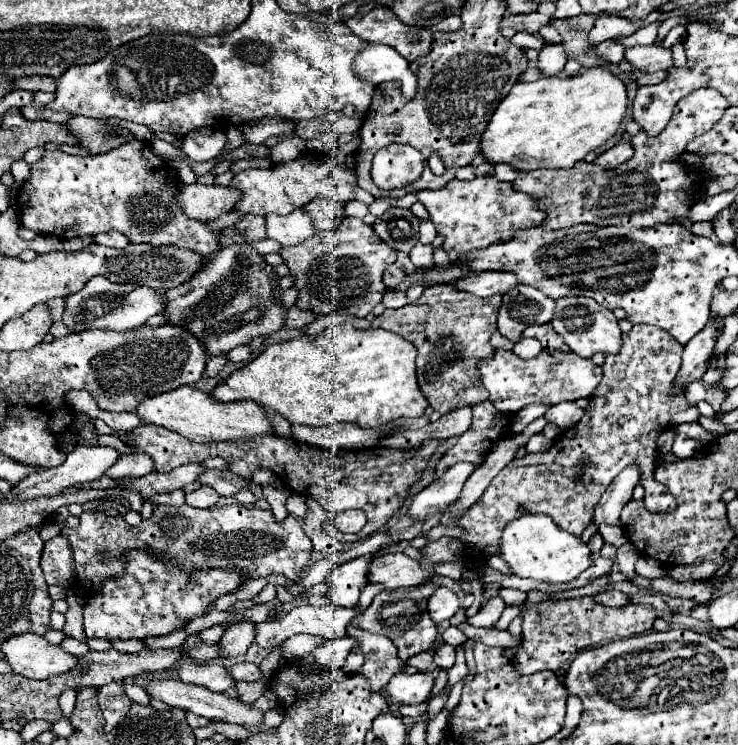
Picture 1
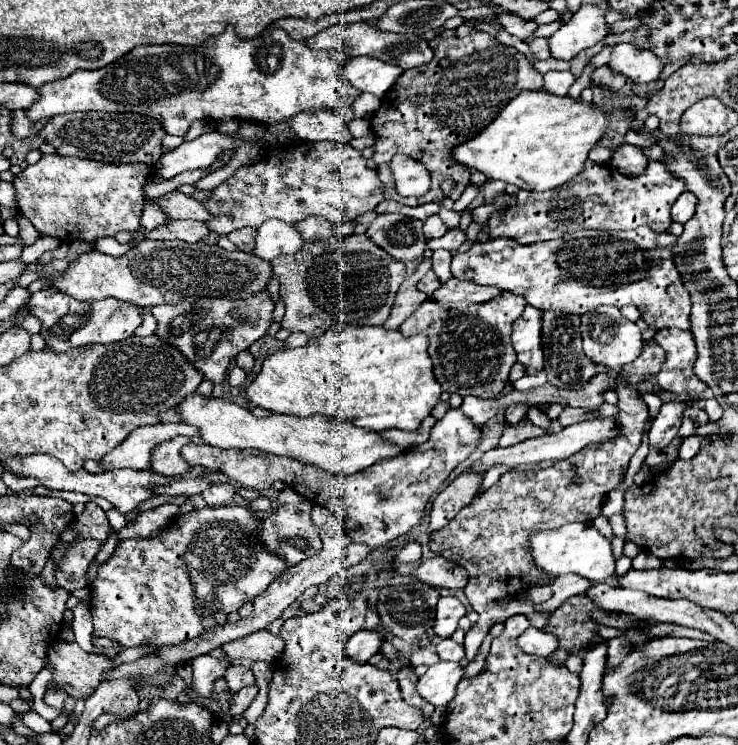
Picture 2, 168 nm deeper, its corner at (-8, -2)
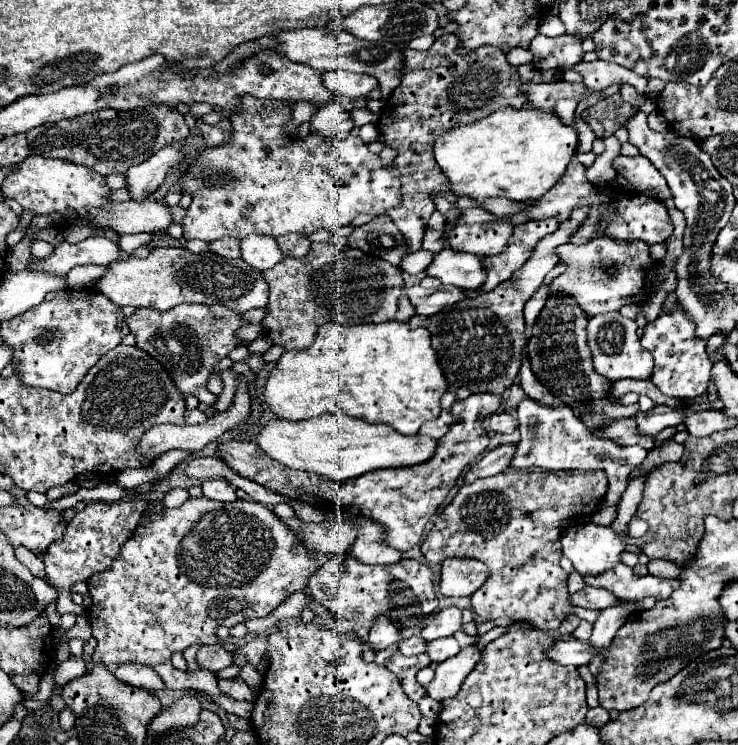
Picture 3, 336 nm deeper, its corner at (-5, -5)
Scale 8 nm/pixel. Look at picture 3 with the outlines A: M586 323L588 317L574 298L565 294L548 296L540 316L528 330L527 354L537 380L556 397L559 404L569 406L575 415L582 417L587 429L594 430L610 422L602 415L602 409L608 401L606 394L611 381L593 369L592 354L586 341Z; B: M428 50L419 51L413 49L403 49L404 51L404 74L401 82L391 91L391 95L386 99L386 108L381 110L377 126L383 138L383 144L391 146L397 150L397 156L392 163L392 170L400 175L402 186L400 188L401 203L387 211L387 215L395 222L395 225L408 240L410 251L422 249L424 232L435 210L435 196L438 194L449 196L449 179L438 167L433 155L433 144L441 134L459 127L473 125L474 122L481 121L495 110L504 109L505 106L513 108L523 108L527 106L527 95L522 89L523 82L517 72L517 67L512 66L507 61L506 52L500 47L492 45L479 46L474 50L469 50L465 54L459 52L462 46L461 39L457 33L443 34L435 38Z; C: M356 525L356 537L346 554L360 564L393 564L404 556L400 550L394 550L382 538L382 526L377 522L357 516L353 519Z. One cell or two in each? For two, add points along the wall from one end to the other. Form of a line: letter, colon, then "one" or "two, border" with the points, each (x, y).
A: one
B: one
C: one

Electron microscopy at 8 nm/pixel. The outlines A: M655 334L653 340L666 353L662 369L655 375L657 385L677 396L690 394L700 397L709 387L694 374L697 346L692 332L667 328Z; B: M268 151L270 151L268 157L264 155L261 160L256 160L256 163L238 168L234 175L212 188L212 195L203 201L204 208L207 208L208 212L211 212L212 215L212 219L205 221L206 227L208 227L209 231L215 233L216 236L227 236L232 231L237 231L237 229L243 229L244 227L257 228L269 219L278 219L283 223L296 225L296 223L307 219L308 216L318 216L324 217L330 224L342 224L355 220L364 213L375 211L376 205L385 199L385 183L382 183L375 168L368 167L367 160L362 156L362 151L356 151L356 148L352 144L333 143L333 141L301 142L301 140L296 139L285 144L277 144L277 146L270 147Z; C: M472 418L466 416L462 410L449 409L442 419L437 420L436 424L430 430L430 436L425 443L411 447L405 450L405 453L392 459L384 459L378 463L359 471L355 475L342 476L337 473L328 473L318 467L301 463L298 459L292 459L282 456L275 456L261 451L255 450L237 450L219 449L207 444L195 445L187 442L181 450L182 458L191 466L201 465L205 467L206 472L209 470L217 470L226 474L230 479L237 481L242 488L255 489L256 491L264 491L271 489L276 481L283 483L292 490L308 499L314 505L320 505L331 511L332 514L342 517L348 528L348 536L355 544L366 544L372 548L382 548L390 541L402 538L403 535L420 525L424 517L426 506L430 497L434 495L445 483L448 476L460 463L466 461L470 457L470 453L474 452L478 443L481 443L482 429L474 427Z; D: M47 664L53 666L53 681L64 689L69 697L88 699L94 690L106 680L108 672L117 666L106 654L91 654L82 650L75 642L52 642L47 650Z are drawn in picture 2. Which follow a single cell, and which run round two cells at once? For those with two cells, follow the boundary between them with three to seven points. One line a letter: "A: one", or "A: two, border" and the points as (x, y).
A: one
B: one
C: one
D: one

